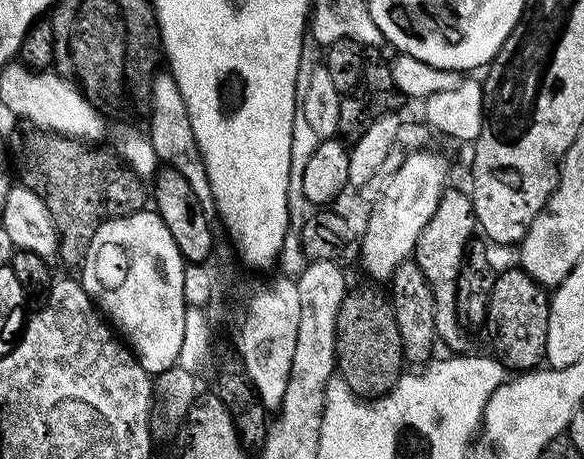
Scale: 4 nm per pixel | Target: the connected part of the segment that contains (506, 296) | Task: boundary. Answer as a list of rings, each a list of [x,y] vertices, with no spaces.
[[[513,267],[495,275],[490,304],[486,308],[484,333],[490,339],[489,351],[493,357],[506,369],[521,374],[537,369],[543,363],[548,338],[550,301],[547,289],[535,282],[521,267]]]

